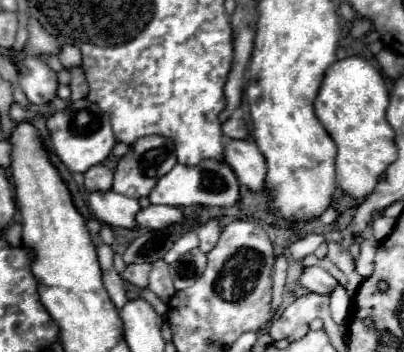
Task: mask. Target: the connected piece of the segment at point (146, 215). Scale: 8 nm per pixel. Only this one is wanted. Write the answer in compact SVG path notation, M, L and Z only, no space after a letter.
M150 204L148 208L138 212L136 220L138 220L140 228L160 230L160 228L166 228L172 224L184 224L188 218L176 206L154 206L154 204Z

